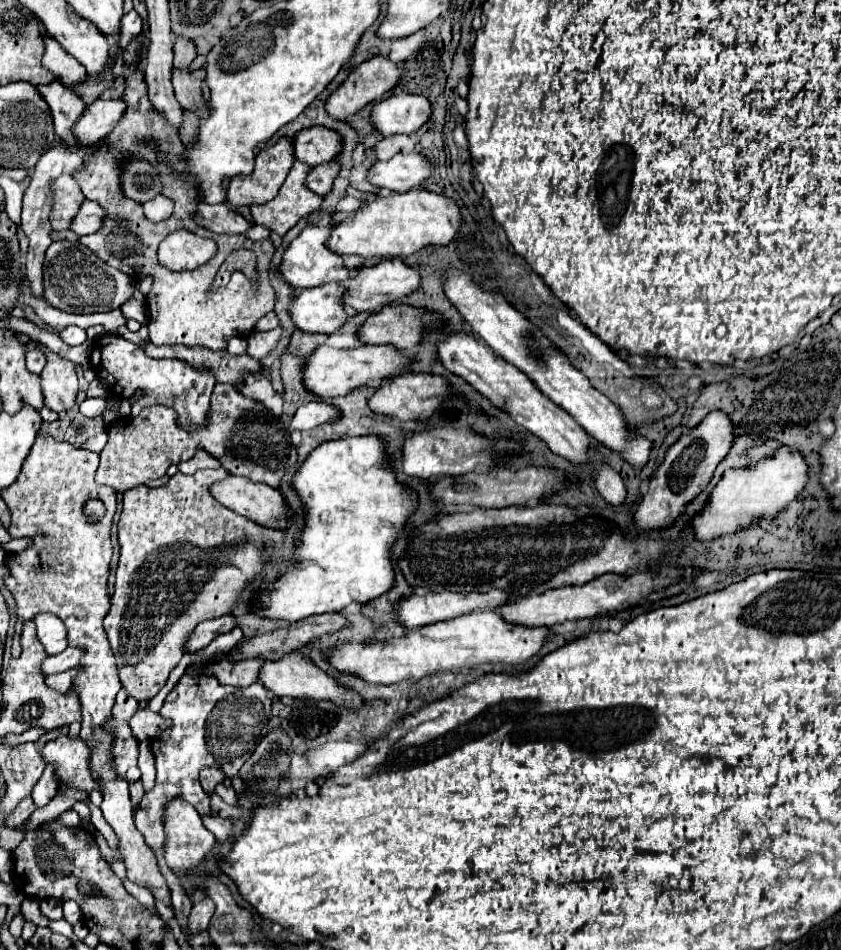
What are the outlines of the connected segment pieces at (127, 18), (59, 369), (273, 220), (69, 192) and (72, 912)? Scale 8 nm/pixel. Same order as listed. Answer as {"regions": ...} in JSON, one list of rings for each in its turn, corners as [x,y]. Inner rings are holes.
{"regions":[[[[130,10],[128,14],[124,14],[124,18],[122,18],[122,48],[134,38],[134,36],[138,36],[138,34],[142,34],[142,26],[144,26],[144,22],[142,22],[142,18],[138,16],[138,12],[136,10]]],[[[38,344],[38,348],[42,348],[48,358],[48,364],[40,374],[44,406],[48,406],[50,410],[72,408],[76,404],[76,392],[78,392],[74,362],[60,358],[58,354],[52,354],[42,344]]],[[[298,160],[292,166],[284,186],[280,188],[280,194],[274,200],[250,206],[254,222],[266,226],[278,236],[284,236],[298,224],[300,218],[316,212],[324,202],[324,198],[318,196],[316,192],[310,192],[310,188],[306,188],[304,184],[306,176],[310,174],[310,168],[312,168],[310,164],[302,164]]],[[[60,176],[54,182],[54,212],[50,214],[50,222],[52,228],[56,232],[68,230],[70,220],[74,218],[74,212],[78,212],[78,208],[82,206],[82,190],[78,188],[78,182],[72,176]]],[[[66,900],[66,902],[63,902],[62,908],[64,919],[71,925],[76,924],[81,920],[82,910],[78,908],[78,904],[76,904],[74,900]]]]}

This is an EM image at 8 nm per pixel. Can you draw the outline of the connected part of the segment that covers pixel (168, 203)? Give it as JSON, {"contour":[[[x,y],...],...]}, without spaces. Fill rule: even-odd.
{"contour":[[[156,196],[152,200],[146,202],[144,206],[144,212],[146,212],[146,218],[152,220],[152,222],[158,222],[158,220],[166,220],[166,216],[170,212],[174,212],[172,208],[172,200],[166,200],[166,196]]]}

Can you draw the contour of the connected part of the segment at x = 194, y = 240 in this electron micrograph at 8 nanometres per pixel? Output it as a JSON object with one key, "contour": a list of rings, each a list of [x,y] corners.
{"contour":[[[186,230],[172,232],[158,248],[160,264],[170,270],[194,270],[206,264],[217,252],[216,243],[204,242],[204,238]]]}

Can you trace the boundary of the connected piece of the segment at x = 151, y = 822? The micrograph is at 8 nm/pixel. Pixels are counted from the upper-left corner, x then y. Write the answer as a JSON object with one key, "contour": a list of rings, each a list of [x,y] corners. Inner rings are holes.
{"contour":[[[198,658],[186,668],[184,676],[166,696],[166,702],[160,714],[172,720],[172,728],[152,740],[152,752],[156,760],[156,786],[150,792],[146,792],[146,796],[140,802],[140,810],[134,816],[136,828],[142,832],[146,844],[152,848],[158,860],[160,872],[164,874],[172,890],[172,904],[174,904],[174,912],[182,932],[186,932],[186,918],[190,916],[192,900],[184,892],[182,880],[166,866],[166,860],[164,860],[166,804],[170,804],[170,800],[180,798],[192,804],[200,816],[212,816],[210,796],[204,794],[198,780],[200,770],[218,768],[228,778],[236,776],[244,760],[252,754],[252,750],[258,746],[258,742],[266,734],[266,728],[270,724],[270,704],[272,704],[270,690],[262,688],[262,684],[254,682],[248,688],[224,686],[224,684],[218,684],[218,678],[214,676],[198,674],[200,668],[206,668],[206,660],[202,658]]]}

